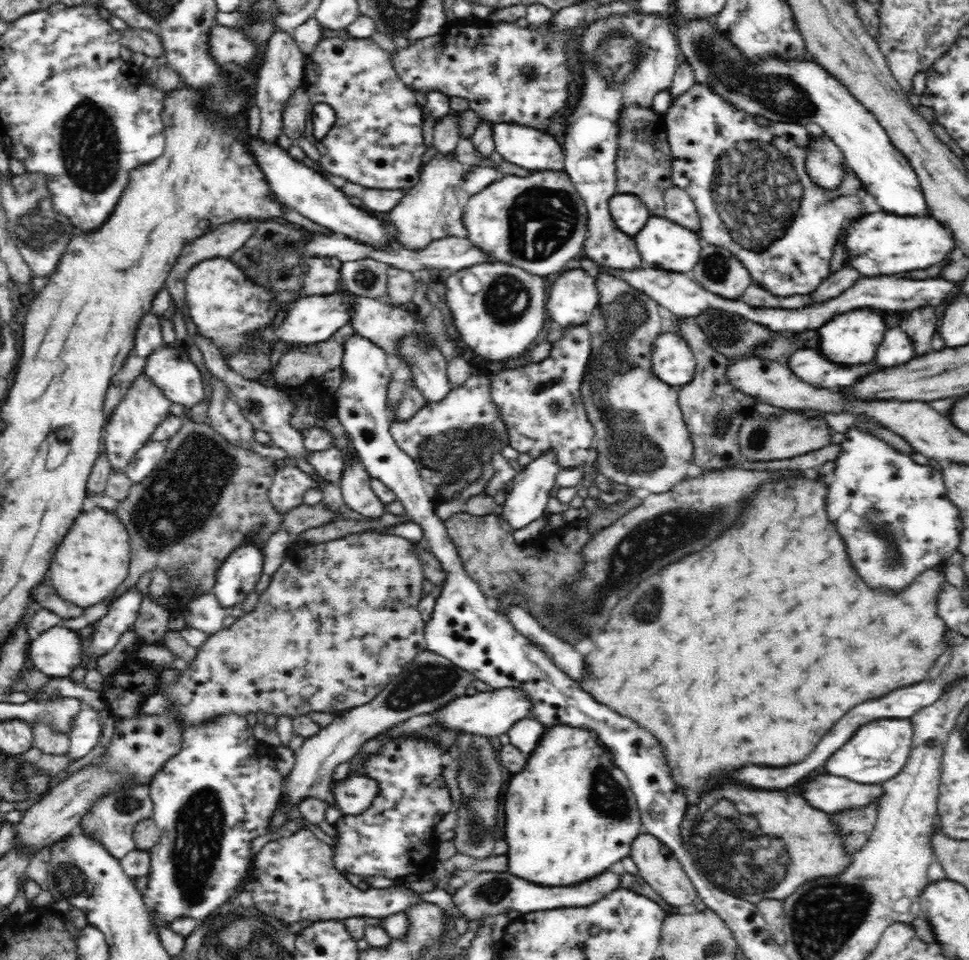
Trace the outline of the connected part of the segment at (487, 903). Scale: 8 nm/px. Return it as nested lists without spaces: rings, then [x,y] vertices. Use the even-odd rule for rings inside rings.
[[[480,872],[467,884],[456,889],[452,894],[453,902],[467,922],[480,918],[490,919],[497,915],[510,913],[530,913],[556,908],[592,905],[610,892],[620,889],[620,876],[614,872],[604,872],[592,882],[582,882],[580,886],[552,886],[552,890],[536,886],[532,882],[524,882],[524,878],[513,877],[508,872]]]

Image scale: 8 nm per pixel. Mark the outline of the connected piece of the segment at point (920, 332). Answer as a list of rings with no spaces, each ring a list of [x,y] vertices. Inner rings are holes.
[[[930,305],[921,306],[907,314],[906,320],[899,326],[912,338],[916,346],[916,354],[924,354],[930,350],[930,342],[938,324],[938,316],[934,309],[935,307]]]

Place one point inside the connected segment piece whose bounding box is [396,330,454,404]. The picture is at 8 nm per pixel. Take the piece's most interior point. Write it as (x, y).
(429, 368)

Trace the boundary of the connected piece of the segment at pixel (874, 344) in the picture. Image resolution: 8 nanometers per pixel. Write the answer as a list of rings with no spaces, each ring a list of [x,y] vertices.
[[[870,308],[849,310],[844,314],[833,315],[828,322],[817,329],[817,350],[828,358],[829,362],[837,365],[866,365],[876,358],[878,346],[884,340],[886,331],[881,312]]]

